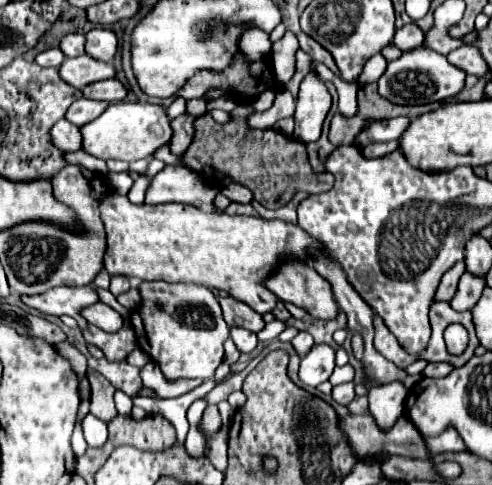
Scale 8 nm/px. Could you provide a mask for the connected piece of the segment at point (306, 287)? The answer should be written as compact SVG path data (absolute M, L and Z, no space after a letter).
M288 261L268 277L266 287L282 301L302 307L314 319L334 319L338 305L332 293L332 285L312 265L300 261Z

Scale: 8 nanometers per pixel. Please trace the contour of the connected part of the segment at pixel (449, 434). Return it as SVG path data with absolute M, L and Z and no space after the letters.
M448 427L444 433L436 435L436 437L425 437L422 435L424 442L430 448L430 453L438 454L444 452L461 452L466 451L466 445L462 441L462 437L458 435L458 431L454 427Z

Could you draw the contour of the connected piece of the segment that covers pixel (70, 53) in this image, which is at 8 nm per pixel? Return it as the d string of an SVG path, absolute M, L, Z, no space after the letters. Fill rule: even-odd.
M70 33L70 35L64 35L60 39L60 51L66 55L66 57L78 57L78 55L84 55L84 35L80 33Z

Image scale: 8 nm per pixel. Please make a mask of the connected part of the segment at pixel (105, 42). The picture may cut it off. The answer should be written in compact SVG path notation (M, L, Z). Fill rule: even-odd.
M90 29L86 33L86 53L96 59L96 61L104 61L110 63L116 55L116 35L110 29Z

